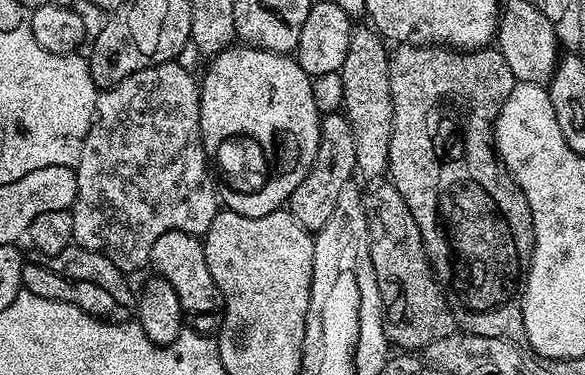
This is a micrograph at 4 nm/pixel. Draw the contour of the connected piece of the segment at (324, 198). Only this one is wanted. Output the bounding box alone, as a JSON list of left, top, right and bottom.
[286,113,356,233]

